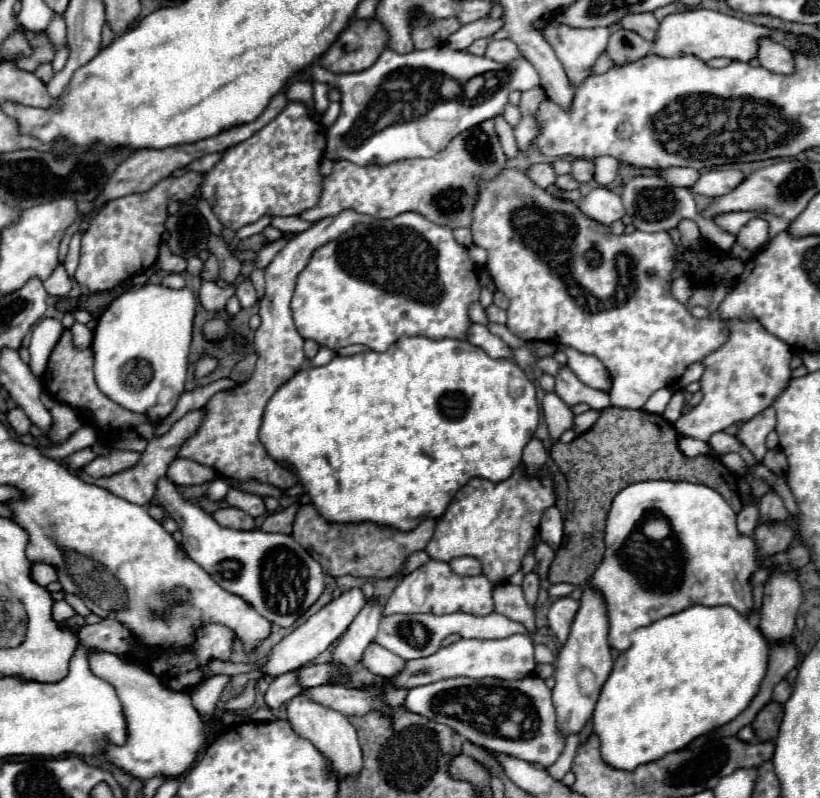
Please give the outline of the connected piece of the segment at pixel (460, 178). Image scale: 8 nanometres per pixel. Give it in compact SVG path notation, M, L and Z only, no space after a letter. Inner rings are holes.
M482 121L480 125L456 135L440 153L422 159L404 159L390 165L356 165L352 161L336 161L334 171L324 179L324 191L316 207L304 211L300 217L314 223L316 219L338 215L344 207L352 207L360 213L392 219L404 211L422 213L426 219L456 227L470 227L472 203L476 203L474 177L492 179L506 167L506 157L500 147L500 139L494 131L494 121Z

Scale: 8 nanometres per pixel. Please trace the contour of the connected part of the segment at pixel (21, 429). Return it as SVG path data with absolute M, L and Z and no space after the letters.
M14 407L14 409L10 409L10 411L8 411L8 423L10 423L10 425L12 425L12 429L14 429L16 433L20 433L20 435L28 433L28 431L30 431L30 427L32 427L32 423L30 423L28 415L26 415L20 407Z

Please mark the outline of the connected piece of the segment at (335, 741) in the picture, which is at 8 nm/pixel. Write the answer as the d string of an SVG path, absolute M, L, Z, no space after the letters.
M296 695L288 703L288 721L292 723L296 733L304 735L316 749L320 749L326 755L326 759L330 761L330 767L338 775L338 779L342 779L344 775L356 775L356 771L360 771L360 767L362 767L360 743L356 737L356 729L352 727L352 723L348 721L346 715L342 715L334 709L328 709L316 701L310 701L306 695Z

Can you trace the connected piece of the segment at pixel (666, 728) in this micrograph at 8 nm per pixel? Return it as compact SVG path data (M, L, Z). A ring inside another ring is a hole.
M690 605L680 613L636 629L632 633L632 647L614 661L614 669L594 709L594 731L600 735L604 761L616 769L632 771L640 763L660 759L668 751L678 751L698 735L738 717L758 693L768 667L768 651L770 645L758 625L728 605Z

